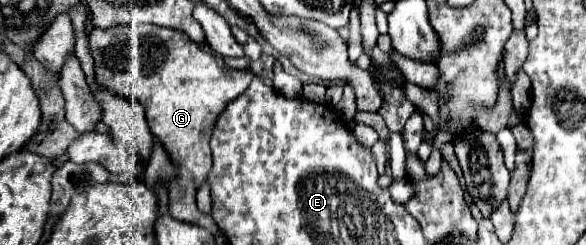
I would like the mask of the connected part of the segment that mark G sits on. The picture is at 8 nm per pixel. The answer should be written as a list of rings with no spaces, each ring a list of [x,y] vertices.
[[[133,24],[133,28],[119,26],[119,30],[95,28],[89,34],[89,46],[95,58],[95,76],[99,84],[103,84],[107,90],[115,94],[123,94],[125,98],[145,108],[145,118],[153,136],[157,136],[157,140],[167,148],[171,160],[179,168],[179,176],[169,184],[171,216],[191,224],[195,224],[193,218],[203,220],[203,214],[195,210],[195,194],[207,182],[211,170],[209,138],[213,134],[213,122],[217,122],[217,114],[221,114],[221,110],[225,110],[225,106],[233,102],[233,98],[241,96],[245,88],[249,88],[249,82],[253,82],[253,78],[257,76],[251,74],[249,70],[227,68],[223,56],[219,56],[213,48],[209,48],[209,44],[193,42],[187,38],[187,34],[181,34],[171,28],[161,28],[155,24]]]

